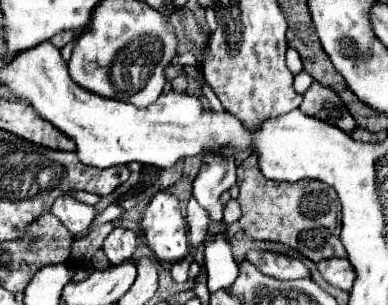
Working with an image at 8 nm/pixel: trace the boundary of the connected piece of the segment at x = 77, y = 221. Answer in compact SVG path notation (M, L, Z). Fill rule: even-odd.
M58 197L52 205L52 213L66 225L66 229L70 229L74 237L82 235L96 217L93 206L84 205L72 197Z

